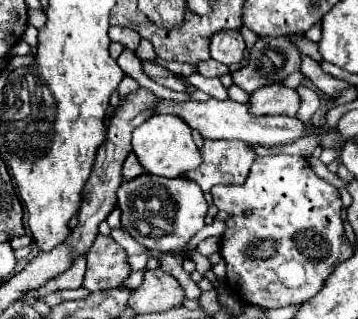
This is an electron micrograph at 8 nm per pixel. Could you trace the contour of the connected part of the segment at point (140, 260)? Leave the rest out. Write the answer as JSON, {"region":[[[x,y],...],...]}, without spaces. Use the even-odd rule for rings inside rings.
{"region":[[[148,251],[148,253],[142,253],[142,255],[130,255],[128,261],[130,261],[130,267],[132,271],[140,271],[146,267],[146,261],[152,259],[152,257],[158,257],[160,253],[158,251]]]}

